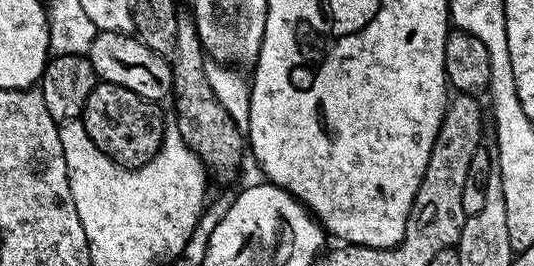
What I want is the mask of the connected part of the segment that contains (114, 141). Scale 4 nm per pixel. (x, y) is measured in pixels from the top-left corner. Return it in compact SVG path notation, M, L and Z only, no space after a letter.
M98 81L91 96L87 96L87 104L79 120L99 152L106 154L116 166L136 168L147 164L159 152L167 125L161 109L158 103L148 102L119 84Z

